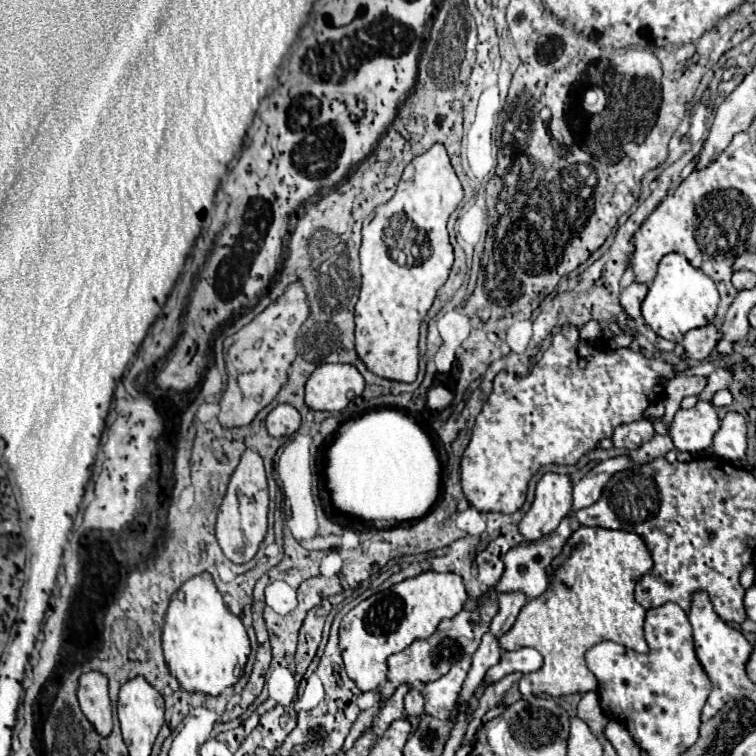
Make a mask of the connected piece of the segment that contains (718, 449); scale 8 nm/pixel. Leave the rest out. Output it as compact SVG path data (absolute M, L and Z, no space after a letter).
M728 411L720 421L720 429L714 435L712 451L726 461L740 461L746 453L746 421L740 413Z

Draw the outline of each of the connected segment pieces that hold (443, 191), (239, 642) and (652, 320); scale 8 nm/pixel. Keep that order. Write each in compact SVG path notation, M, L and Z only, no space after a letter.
M442 143L432 145L424 155L412 159L402 175L396 195L376 207L372 219L362 227L362 247L360 247L360 271L362 271L362 291L356 303L356 351L364 365L378 377L392 381L412 383L418 373L418 337L420 325L430 311L436 291L446 283L448 273L454 263L452 245L448 241L448 217L462 201L462 185L450 165L450 157Z
M208 571L190 577L172 595L164 617L162 647L172 675L176 675L186 691L220 695L244 673L246 657L250 655L246 629L242 619L230 613L224 605L224 599Z
M668 253L662 257L658 265L658 273L648 289L648 295L642 303L642 317L652 327L652 331L664 339L680 341L684 333L696 327L704 327L714 321L716 309L718 309L718 289L704 271L694 269L688 259L680 253Z

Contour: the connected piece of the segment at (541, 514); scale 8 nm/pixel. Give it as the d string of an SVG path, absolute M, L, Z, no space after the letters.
M546 473L536 485L536 497L520 523L526 541L552 533L572 509L572 481L568 475Z

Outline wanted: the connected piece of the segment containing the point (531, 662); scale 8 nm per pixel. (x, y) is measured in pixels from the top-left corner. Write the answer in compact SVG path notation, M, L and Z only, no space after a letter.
M522 647L516 651L504 651L500 657L500 663L488 669L488 673L484 677L484 685L494 683L494 681L498 681L504 675L514 673L514 671L521 671L524 674L538 671L542 667L543 661L542 655L532 647Z

